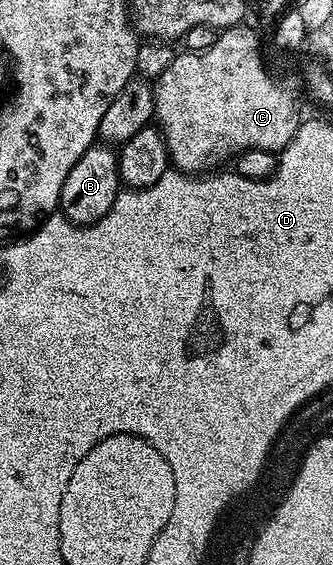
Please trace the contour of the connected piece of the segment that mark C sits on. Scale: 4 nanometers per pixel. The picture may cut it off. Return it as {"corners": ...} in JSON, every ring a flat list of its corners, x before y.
{"corners":[[248,24,232,25,230,29,223,29,218,32,215,43,211,43,211,47,207,47,207,51,202,53,190,53,181,51,173,58,173,62,161,74,155,78,153,85,153,98,155,99,155,109,153,116,156,124,159,126,163,139,169,148,169,160,174,170,190,175,201,175,206,171,216,170,225,160,232,158,238,153,247,151,248,149,262,149,263,151,271,151,280,154,282,149,287,147,287,143,291,143,291,139,295,135,295,131,301,126,302,114,297,114,297,105,293,102,293,97,281,85,273,82,274,78,267,71,261,70,261,65,257,65,257,41,259,33,253,29,248,29]]}

